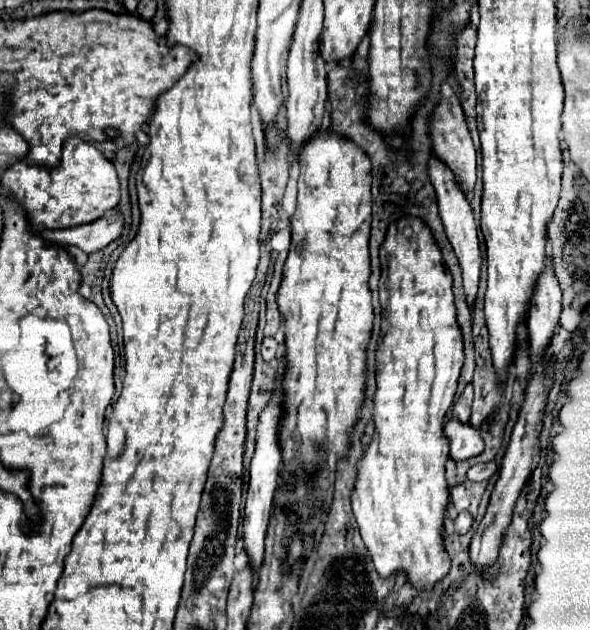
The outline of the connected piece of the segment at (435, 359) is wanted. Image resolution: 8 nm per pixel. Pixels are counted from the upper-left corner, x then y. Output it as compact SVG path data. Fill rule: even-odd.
M404 217L398 223L392 223L388 233L386 233L386 241L380 247L380 263L382 263L382 277L380 277L380 307L382 307L382 321L380 321L380 339L376 345L376 393L374 393L374 411L372 411L372 421L366 426L362 436L362 443L367 445L368 439L372 443L368 445L368 449L364 451L362 459L358 461L358 475L356 475L356 483L354 483L354 491L352 491L352 511L356 515L358 527L360 527L360 535L366 543L366 547L372 553L372 561L376 565L376 571L382 577L390 577L398 571L406 571L406 577L412 585L422 587L422 589L430 589L436 581L440 581L448 569L450 569L450 557L444 551L444 543L442 543L442 521L444 521L444 511L446 511L446 503L448 503L448 483L444 477L444 463L448 461L448 439L444 437L444 415L450 409L452 401L454 401L454 393L456 393L456 385L458 385L458 377L460 377L460 369L464 363L464 347L462 347L462 331L456 323L456 309L454 309L454 295L452 295L452 277L450 271L446 271L446 265L442 261L442 253L428 229L428 225L416 217Z

